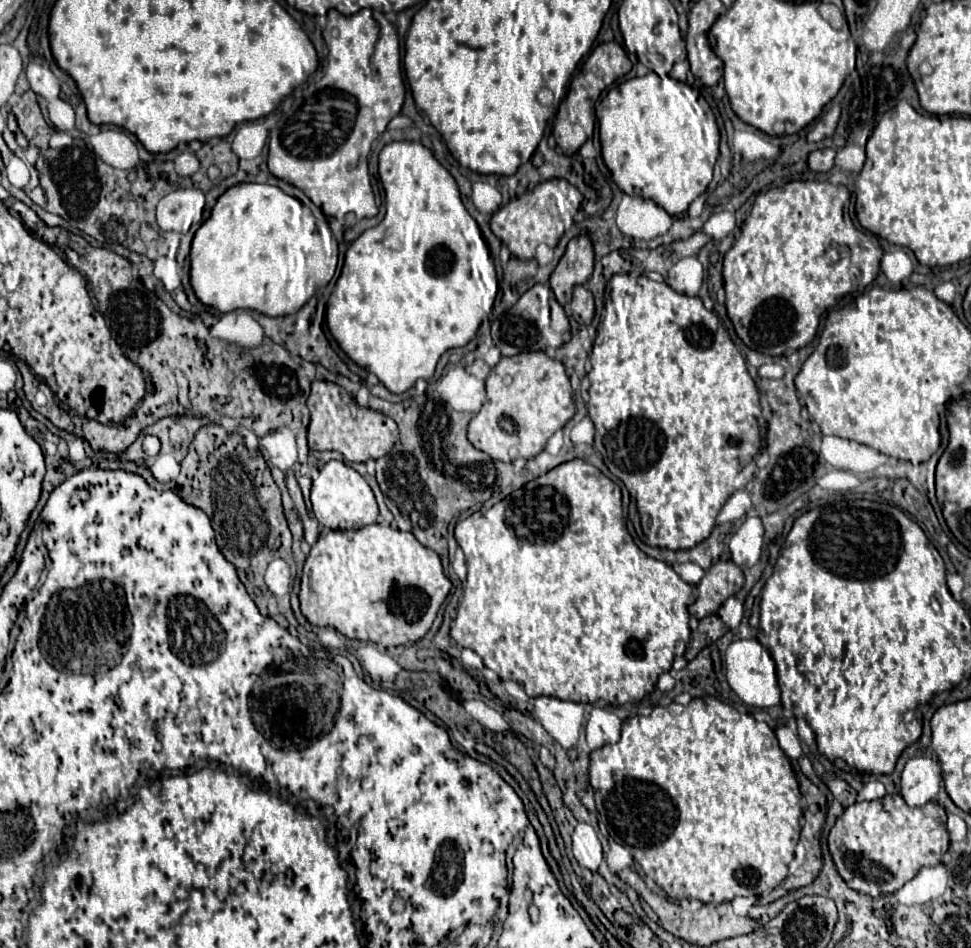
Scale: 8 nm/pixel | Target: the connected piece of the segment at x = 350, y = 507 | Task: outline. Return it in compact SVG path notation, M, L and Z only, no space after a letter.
M337 460L327 462L319 472L319 478L313 480L311 504L313 504L315 518L325 528L331 530L357 530L367 524L373 524L379 514L373 490L365 482L365 478L359 472L355 472L351 466Z

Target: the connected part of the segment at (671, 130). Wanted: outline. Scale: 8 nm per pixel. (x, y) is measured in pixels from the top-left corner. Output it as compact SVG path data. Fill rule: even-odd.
M649 70L643 78L625 80L609 90L596 107L603 160L613 182L629 196L645 196L661 204L671 216L687 212L689 204L699 198L713 179L713 166L719 156L719 128L715 116L702 93L670 76L659 78Z

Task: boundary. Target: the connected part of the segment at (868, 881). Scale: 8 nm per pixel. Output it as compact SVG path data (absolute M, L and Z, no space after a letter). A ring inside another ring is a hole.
M887 794L873 802L855 802L845 808L845 812L837 818L835 826L829 832L829 850L833 862L841 874L841 878L857 892L865 892L871 896L885 896L899 890L905 882L909 882L923 866L937 866L943 860L943 854L949 848L947 834L947 814L943 806L937 802L929 802L919 808L907 806L901 794Z

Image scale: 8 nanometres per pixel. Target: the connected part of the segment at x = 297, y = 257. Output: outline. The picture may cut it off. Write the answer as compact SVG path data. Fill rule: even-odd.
M237 184L237 186L231 186L225 194L219 196L217 204L213 206L211 210L211 216L201 224L201 228L195 232L195 238L193 238L193 244L191 244L191 286L193 286L193 292L195 296L207 304L207 306L213 306L215 310L219 312L231 312L231 310L257 310L261 314L267 314L267 316L287 316L287 314L295 314L301 306L305 304L312 296L314 296L317 288L321 286L327 286L329 280L333 278L337 268L337 240L333 238L331 230L329 230L329 224L319 220L313 216L313 212L301 204L297 198L285 194L281 188L277 186L269 186L269 184Z

